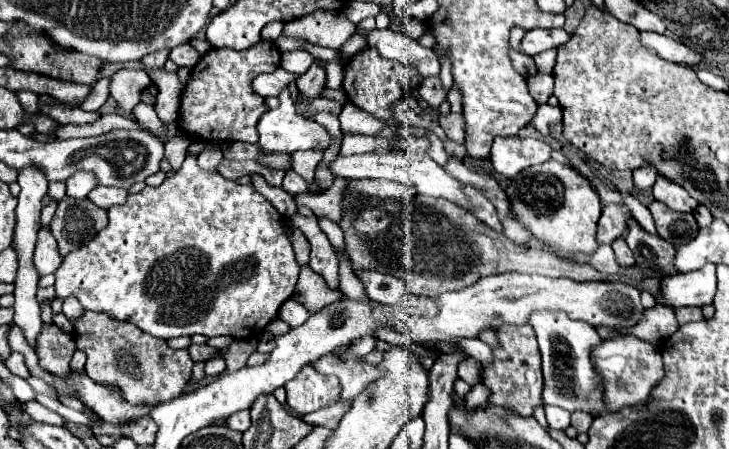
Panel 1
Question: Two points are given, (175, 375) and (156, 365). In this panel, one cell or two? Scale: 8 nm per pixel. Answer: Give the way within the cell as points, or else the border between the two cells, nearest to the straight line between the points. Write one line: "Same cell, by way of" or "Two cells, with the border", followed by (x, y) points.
Same cell, by way of (164, 374)

